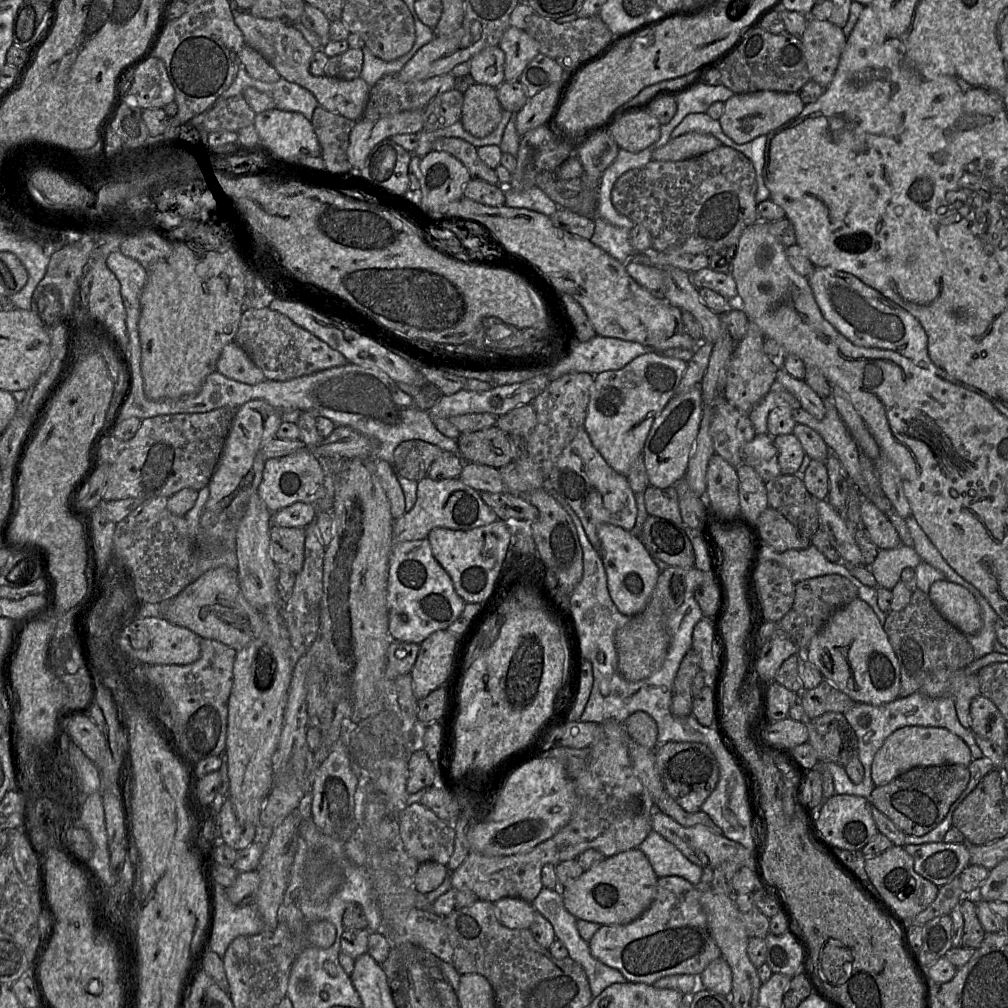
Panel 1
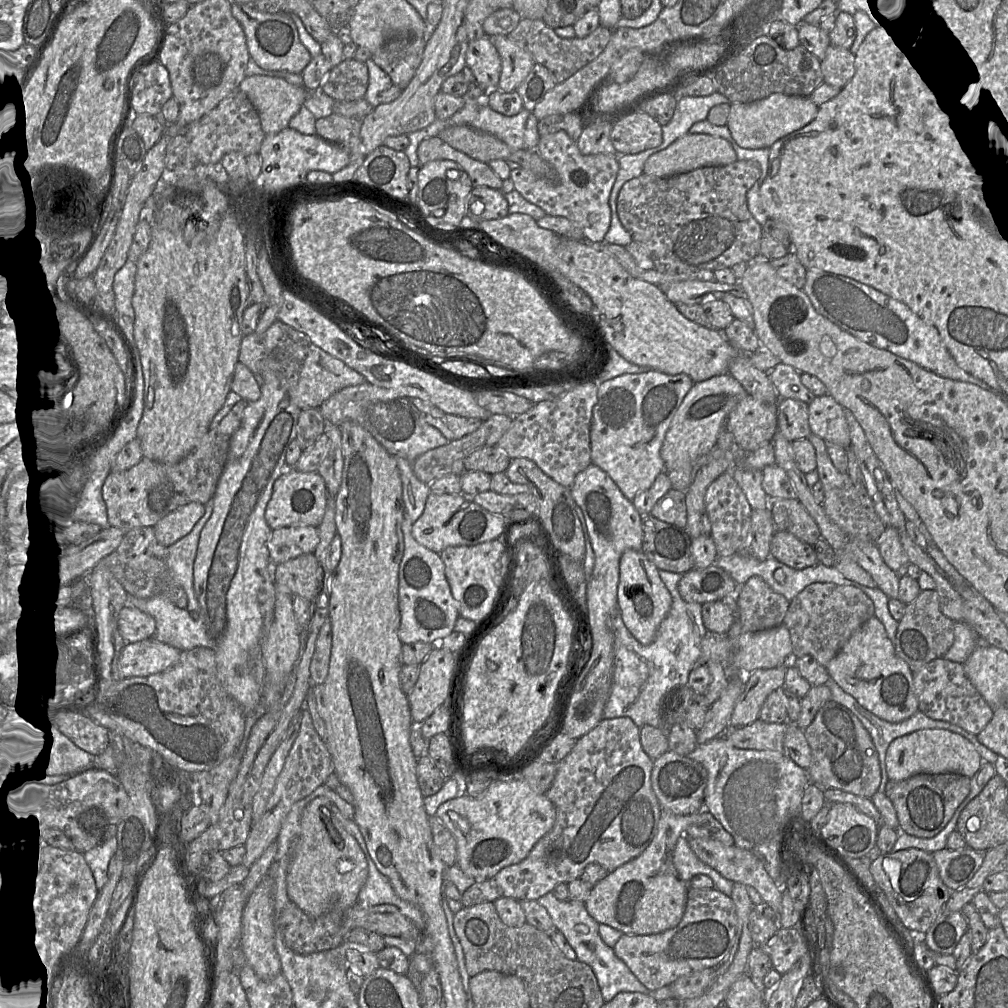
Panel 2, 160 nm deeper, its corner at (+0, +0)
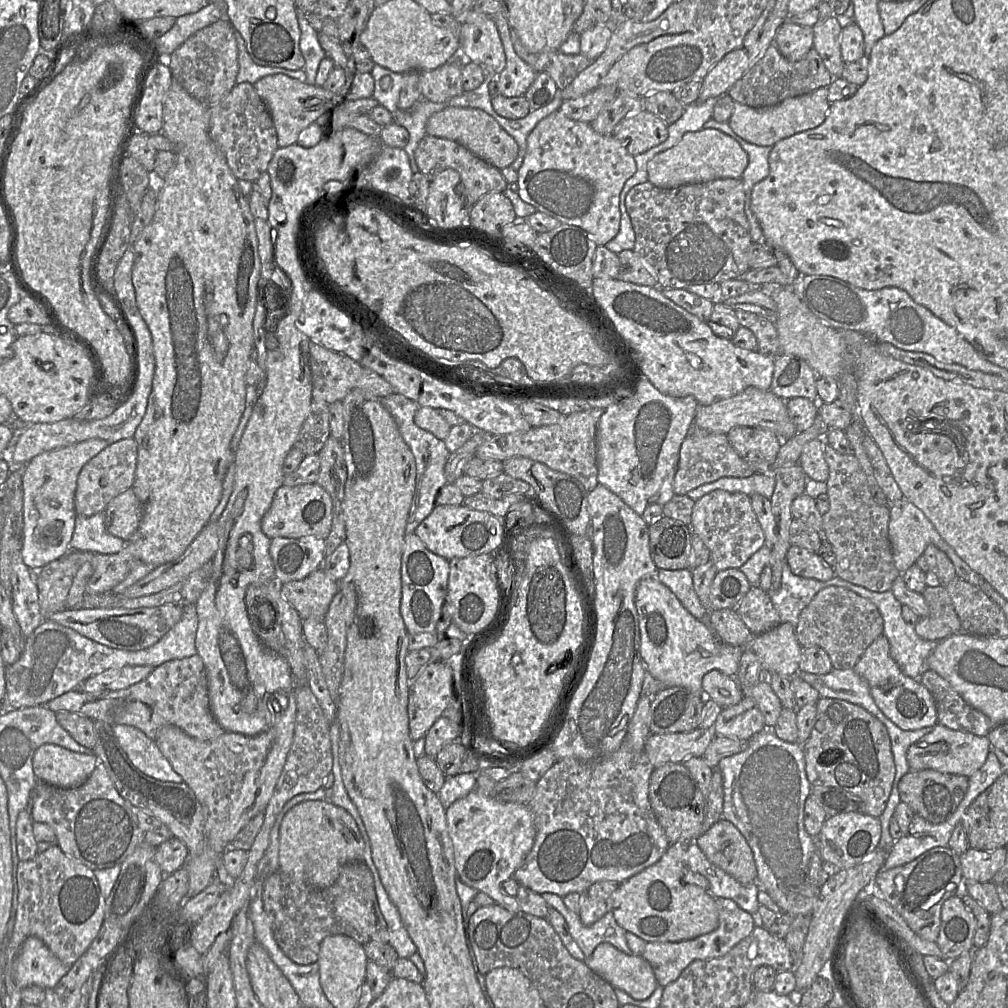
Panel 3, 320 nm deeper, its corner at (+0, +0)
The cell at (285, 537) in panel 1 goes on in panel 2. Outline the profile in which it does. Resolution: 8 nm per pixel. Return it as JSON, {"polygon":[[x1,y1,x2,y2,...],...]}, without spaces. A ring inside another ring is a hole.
{"polygon":[[314,553,302,554,276,565,274,581,292,595,312,602,319,593,323,573]]}

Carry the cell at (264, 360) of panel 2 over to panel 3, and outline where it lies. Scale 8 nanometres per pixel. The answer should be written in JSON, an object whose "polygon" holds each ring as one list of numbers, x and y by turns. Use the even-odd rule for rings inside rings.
{"polygon":[[310,343,309,365,311,370,313,401,322,401,328,404,342,401,355,388,366,389,377,398,394,393,390,383,373,370,363,367,344,354,326,349,318,343]]}

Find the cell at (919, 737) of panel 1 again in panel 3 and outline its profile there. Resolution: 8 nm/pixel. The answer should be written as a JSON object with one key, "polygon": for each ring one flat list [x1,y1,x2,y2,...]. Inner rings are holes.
{"polygon":[[936,724,932,730,913,743,907,751,910,771,933,769,942,773,971,776,985,763,991,751,987,736,977,736]]}

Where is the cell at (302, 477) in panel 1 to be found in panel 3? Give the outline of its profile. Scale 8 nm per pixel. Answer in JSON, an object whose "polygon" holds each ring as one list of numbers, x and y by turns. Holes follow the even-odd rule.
{"polygon":[[317,483,296,486,280,486,273,497,269,510,261,521,261,529,270,539,276,537,301,538,314,536,325,539,332,526,332,500]]}

